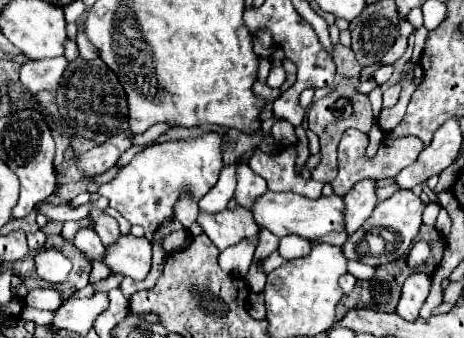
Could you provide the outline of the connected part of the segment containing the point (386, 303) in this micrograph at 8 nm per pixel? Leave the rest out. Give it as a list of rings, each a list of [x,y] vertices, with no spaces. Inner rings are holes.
[[[406,261],[386,263],[376,267],[376,275],[368,281],[358,281],[352,293],[344,295],[336,307],[336,319],[342,319],[348,309],[378,309],[386,313],[396,311],[402,283],[412,273],[432,273],[430,267],[422,265],[410,269]]]

